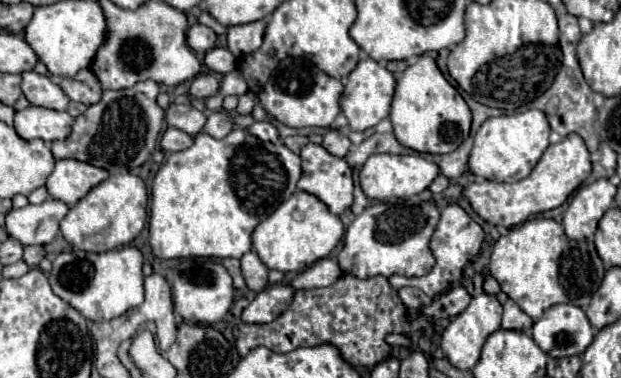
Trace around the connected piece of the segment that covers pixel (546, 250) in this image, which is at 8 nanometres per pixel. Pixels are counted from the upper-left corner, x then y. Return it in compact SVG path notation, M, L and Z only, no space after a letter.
M534 218L502 236L490 256L490 274L532 320L554 304L586 308L604 278L604 264L590 240L570 240L556 220Z

